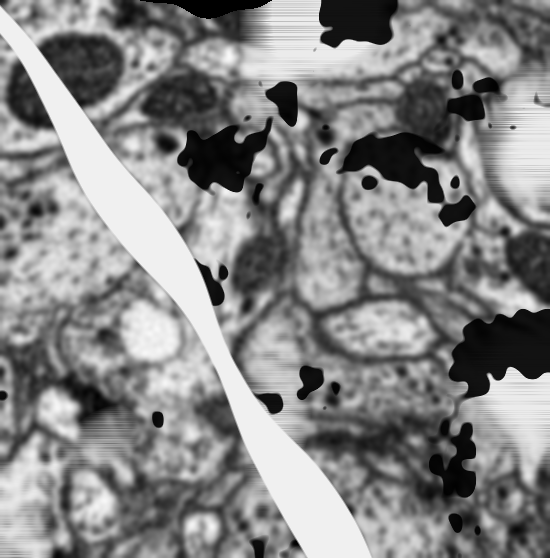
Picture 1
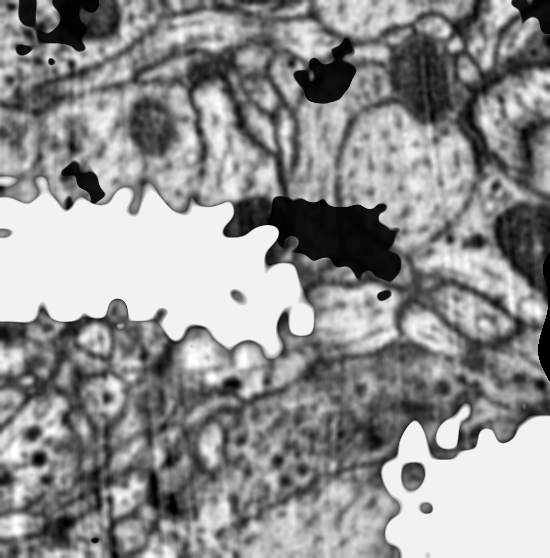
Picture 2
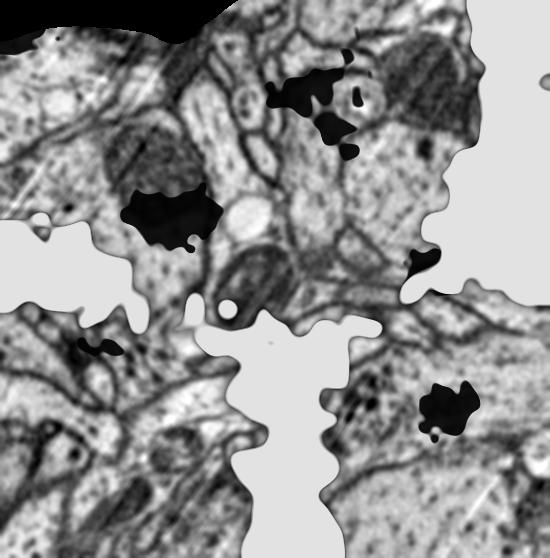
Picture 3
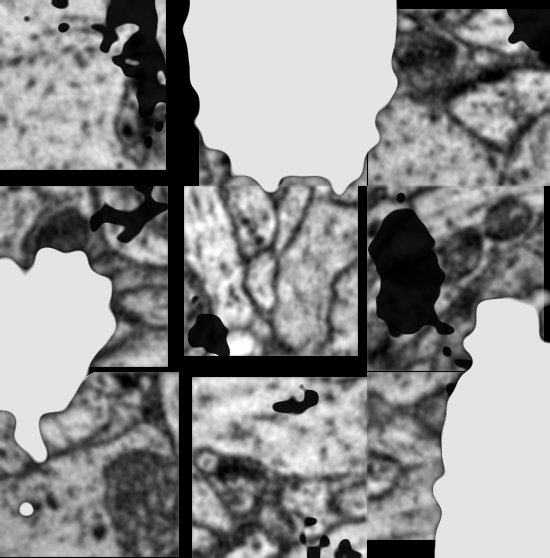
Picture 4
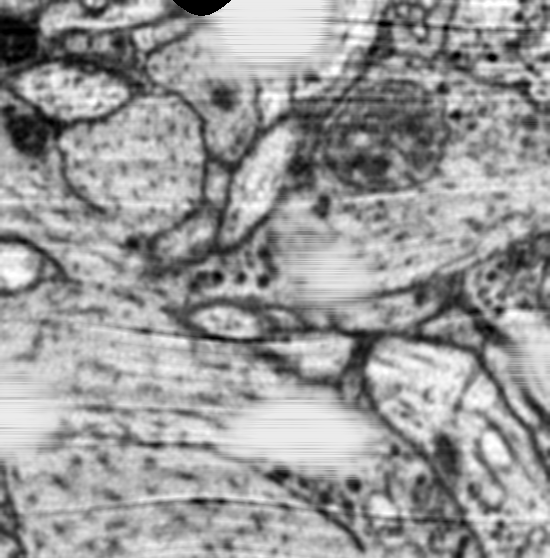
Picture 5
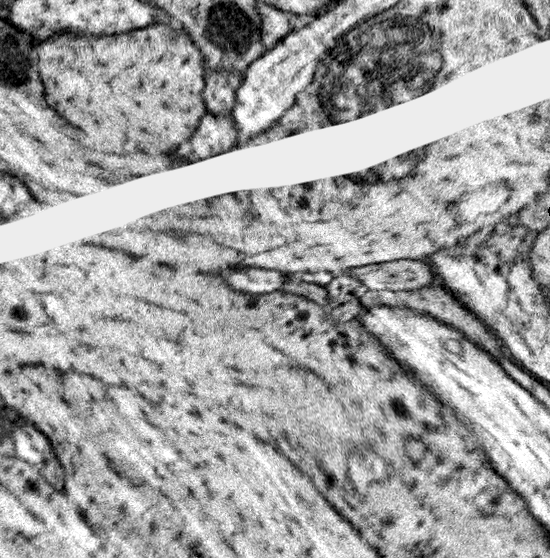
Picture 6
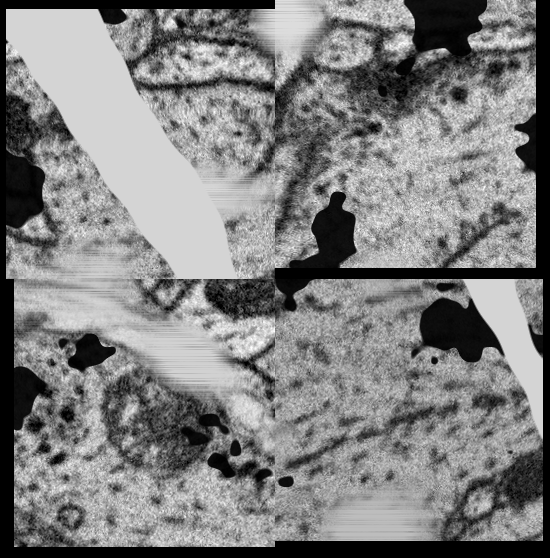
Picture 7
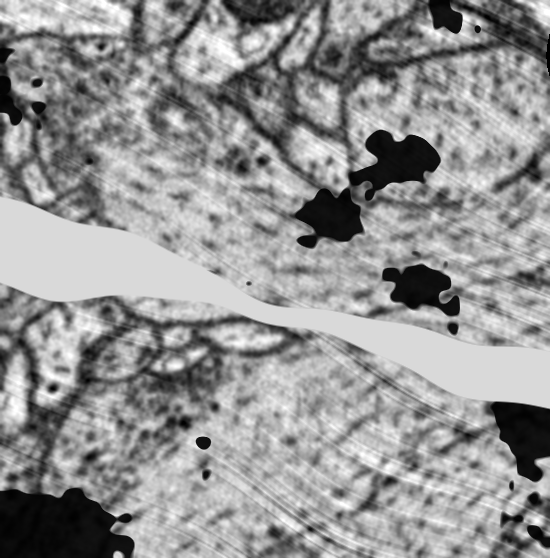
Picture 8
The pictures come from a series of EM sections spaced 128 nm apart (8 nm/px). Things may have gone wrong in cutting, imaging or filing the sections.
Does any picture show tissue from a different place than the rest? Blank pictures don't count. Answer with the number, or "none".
none

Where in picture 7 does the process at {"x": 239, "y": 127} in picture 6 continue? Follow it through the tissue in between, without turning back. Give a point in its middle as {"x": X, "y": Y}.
{"x": 256, "y": 408}

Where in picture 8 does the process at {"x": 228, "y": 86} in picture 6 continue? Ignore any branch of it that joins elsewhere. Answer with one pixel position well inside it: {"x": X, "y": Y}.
{"x": 323, "y": 101}

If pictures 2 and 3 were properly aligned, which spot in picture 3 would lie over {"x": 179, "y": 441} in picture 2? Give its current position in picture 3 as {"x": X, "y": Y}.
{"x": 211, "y": 473}

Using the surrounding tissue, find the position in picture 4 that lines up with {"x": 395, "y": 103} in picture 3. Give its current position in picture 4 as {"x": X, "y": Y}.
{"x": 403, "y": 84}

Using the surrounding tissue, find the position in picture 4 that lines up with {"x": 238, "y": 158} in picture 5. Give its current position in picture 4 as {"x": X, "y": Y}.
{"x": 294, "y": 326}

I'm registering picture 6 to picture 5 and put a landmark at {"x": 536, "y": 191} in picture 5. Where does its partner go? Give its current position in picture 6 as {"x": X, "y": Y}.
{"x": 523, "y": 171}

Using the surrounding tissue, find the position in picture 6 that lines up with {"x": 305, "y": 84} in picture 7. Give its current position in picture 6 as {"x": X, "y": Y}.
{"x": 454, "y": 313}

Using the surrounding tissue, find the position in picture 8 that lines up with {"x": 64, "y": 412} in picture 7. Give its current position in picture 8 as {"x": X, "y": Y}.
{"x": 94, "y": 113}

